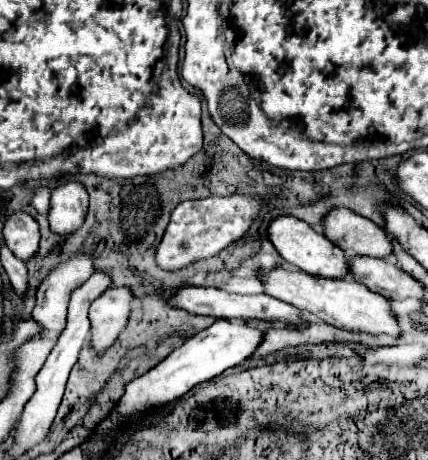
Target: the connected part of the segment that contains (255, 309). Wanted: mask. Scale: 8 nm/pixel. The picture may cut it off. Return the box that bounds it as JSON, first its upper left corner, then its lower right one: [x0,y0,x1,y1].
[168,288,300,324]

